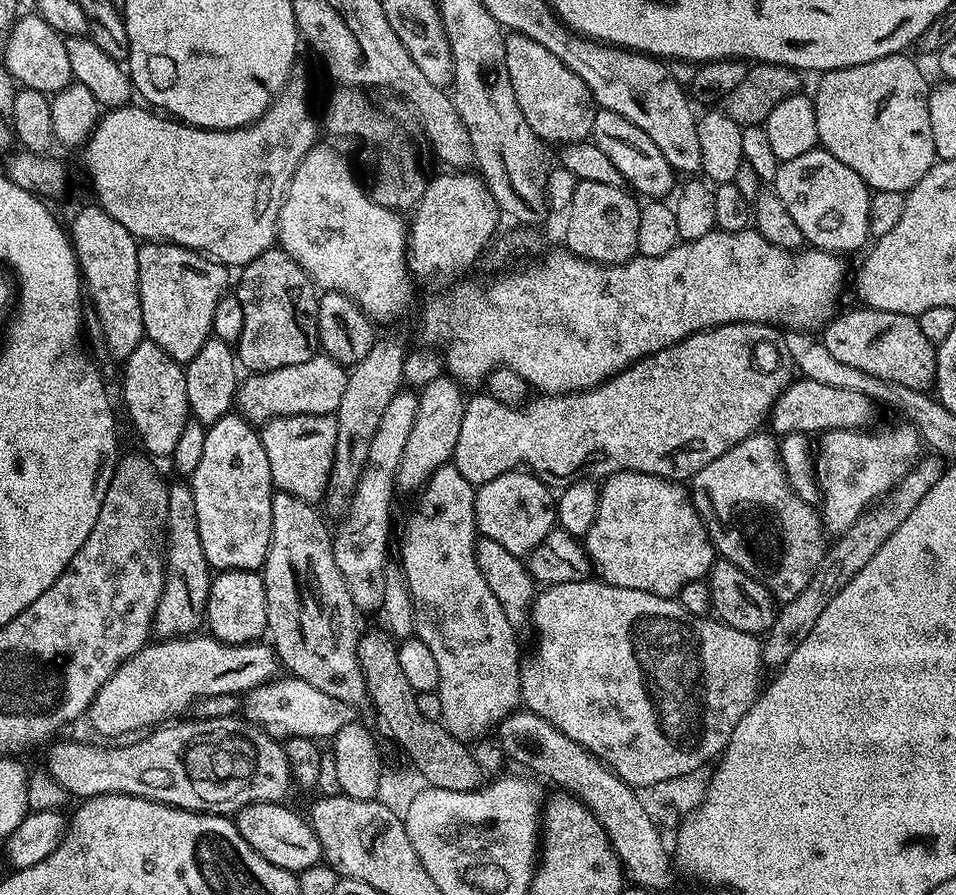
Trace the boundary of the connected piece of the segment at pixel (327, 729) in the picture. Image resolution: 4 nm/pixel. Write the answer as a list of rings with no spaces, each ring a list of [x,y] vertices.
[[[274,678],[267,684],[260,684],[246,696],[247,719],[262,726],[268,735],[277,738],[303,736],[305,740],[319,741],[320,736],[335,738],[338,730],[350,726],[357,719],[357,709],[352,705],[338,702],[338,698],[330,698],[330,694],[322,694],[322,690],[314,690],[310,682],[295,678],[280,679]]]

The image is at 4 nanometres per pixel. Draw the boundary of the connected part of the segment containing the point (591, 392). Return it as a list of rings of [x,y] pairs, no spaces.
[[[723,324],[717,328],[707,328],[701,332],[695,332],[687,336],[685,340],[679,340],[674,346],[666,350],[658,350],[653,356],[644,356],[637,364],[624,368],[617,376],[610,377],[597,388],[590,388],[587,392],[570,392],[567,394],[540,394],[537,400],[529,399],[523,406],[515,404],[503,404],[489,394],[471,397],[465,406],[465,414],[462,417],[462,428],[459,431],[458,442],[454,455],[454,463],[457,470],[473,486],[479,486],[498,478],[498,474],[515,472],[520,469],[527,469],[532,475],[540,479],[544,484],[555,486],[563,490],[571,484],[580,481],[600,482],[616,472],[645,472],[651,476],[662,476],[665,480],[677,482],[691,481],[693,476],[702,470],[718,454],[726,454],[730,446],[742,442],[747,436],[755,436],[760,424],[769,419],[774,402],[784,393],[785,388],[794,379],[794,365],[788,353],[787,339],[780,336],[781,329],[771,324]]]

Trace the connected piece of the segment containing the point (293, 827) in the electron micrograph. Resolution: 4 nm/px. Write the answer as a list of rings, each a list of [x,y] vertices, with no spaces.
[[[287,803],[275,804],[248,804],[241,812],[235,813],[234,823],[236,829],[266,858],[266,862],[274,862],[282,870],[299,874],[310,866],[321,863],[322,849],[320,839],[307,819],[304,820],[292,808],[287,808]]]

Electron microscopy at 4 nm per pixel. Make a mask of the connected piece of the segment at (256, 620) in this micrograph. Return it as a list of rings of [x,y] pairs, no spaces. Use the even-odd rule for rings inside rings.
[[[237,568],[217,571],[212,577],[212,585],[208,591],[206,628],[224,644],[251,644],[259,641],[268,630],[263,575],[259,571]]]

